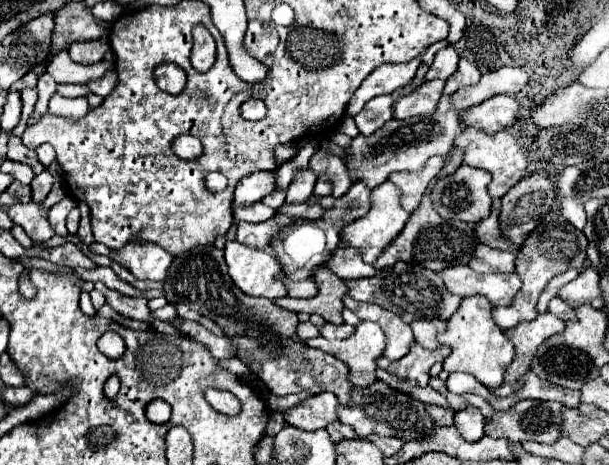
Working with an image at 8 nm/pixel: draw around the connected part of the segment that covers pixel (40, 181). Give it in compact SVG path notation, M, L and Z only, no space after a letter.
M43 171L41 175L37 175L31 181L31 197L33 197L33 201L35 203L41 203L47 197L47 193L51 191L53 183L55 183L55 177L49 171Z

